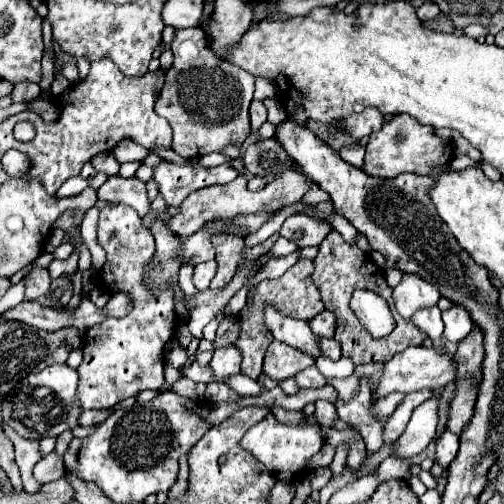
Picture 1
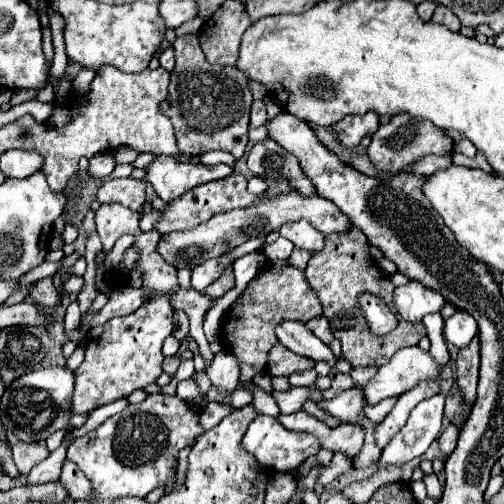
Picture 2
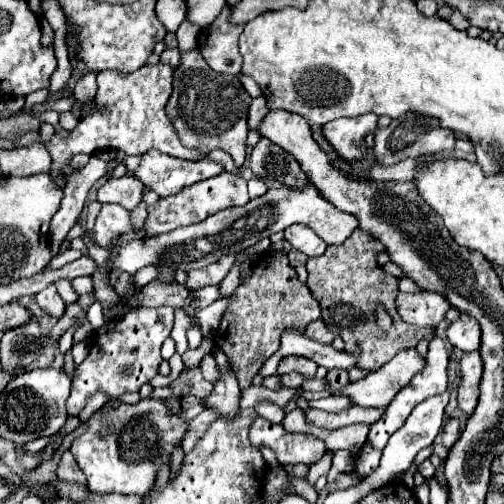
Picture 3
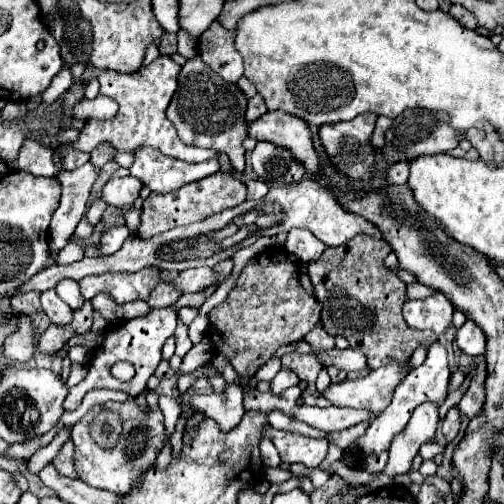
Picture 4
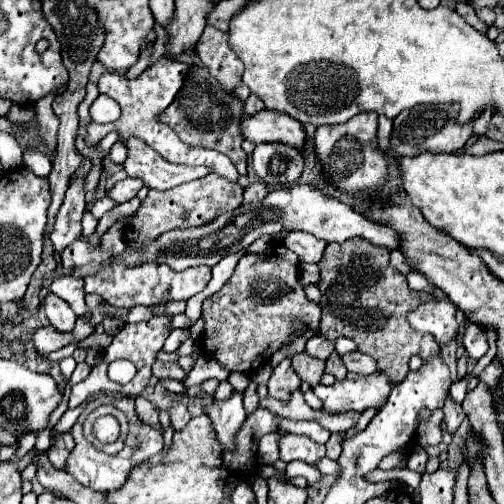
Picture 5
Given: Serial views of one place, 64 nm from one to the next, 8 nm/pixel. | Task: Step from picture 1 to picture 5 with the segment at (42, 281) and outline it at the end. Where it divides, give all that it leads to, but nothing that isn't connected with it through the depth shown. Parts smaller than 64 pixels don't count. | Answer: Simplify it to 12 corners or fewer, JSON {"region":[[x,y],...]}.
{"region":[[56,294],[44,298],[50,324],[68,332],[74,328],[76,314]]}

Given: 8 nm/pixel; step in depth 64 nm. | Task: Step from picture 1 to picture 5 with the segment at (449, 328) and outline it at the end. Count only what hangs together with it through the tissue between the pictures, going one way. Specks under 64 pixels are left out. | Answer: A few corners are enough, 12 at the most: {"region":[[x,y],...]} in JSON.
{"region":[[476,324],[466,326],[462,344],[478,360],[488,350],[486,332]]}

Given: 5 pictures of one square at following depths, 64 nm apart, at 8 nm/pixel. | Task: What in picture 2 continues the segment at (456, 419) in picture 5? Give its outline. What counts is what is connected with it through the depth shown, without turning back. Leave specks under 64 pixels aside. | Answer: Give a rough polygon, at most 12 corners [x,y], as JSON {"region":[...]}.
{"region":[[450,424],[438,438],[444,456],[458,442],[458,428]]}

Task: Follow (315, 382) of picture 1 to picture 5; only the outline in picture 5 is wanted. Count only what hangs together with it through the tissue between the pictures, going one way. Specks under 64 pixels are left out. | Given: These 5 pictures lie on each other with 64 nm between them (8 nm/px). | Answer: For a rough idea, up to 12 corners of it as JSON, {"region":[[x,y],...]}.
{"region":[[284,358],[268,380],[268,394],[288,400],[300,378]]}

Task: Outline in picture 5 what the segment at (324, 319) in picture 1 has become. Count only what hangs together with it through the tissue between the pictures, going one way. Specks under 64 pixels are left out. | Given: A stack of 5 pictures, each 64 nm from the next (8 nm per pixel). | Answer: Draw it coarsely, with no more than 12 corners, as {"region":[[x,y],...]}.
{"region":[[316,334],[306,342],[306,352],[326,360],[335,341]]}

